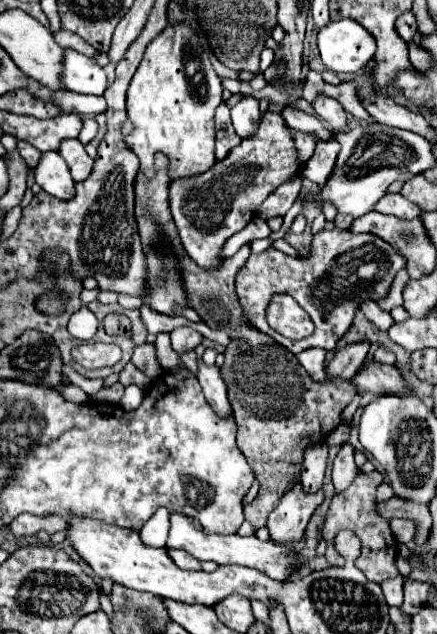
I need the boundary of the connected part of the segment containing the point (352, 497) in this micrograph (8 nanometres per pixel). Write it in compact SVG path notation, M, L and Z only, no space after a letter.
M375 470L371 474L363 474L359 472L357 478L353 480L353 484L343 490L343 492L337 492L333 494L331 498L331 506L329 506L329 512L325 516L325 522L323 522L323 540L327 542L327 562L331 566L343 566L345 560L341 558L341 554L337 554L335 550L335 534L341 532L341 530L351 530L353 534L357 534L357 538L361 540L361 556L357 558L357 568L371 580L371 582L377 582L381 584L383 580L387 578L395 578L399 576L399 570L395 566L395 556L397 556L397 544L395 544L395 536L389 528L389 522L383 520L377 512L375 512L375 488L383 482L383 476Z

